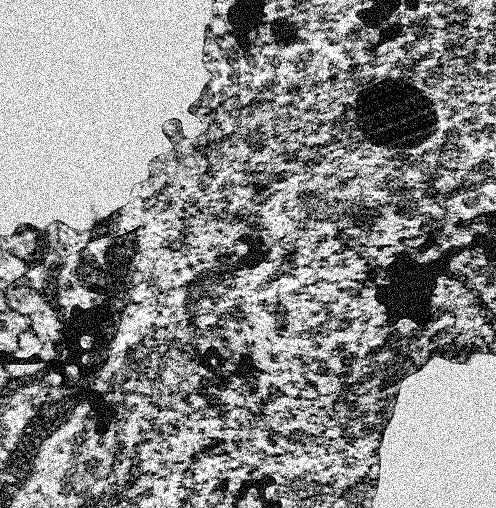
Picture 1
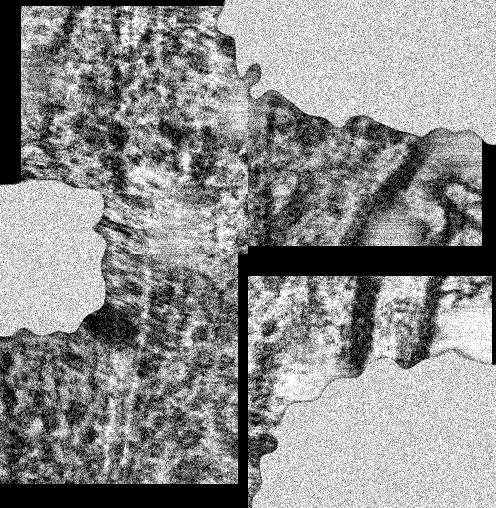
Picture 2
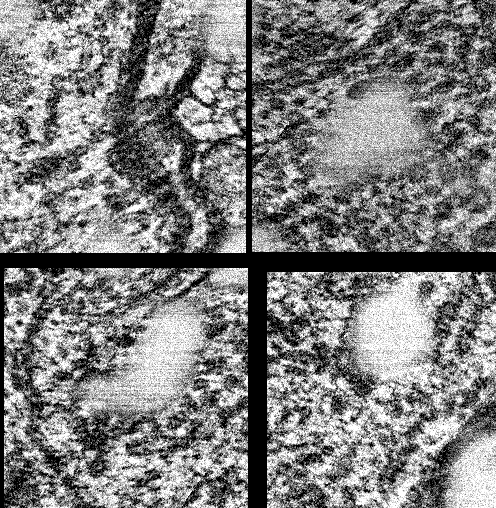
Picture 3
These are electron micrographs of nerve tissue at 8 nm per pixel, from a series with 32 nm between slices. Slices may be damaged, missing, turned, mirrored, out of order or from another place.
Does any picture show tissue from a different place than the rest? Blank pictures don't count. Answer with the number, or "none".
none

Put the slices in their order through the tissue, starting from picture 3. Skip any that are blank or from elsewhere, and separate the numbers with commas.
3, 2, 1

